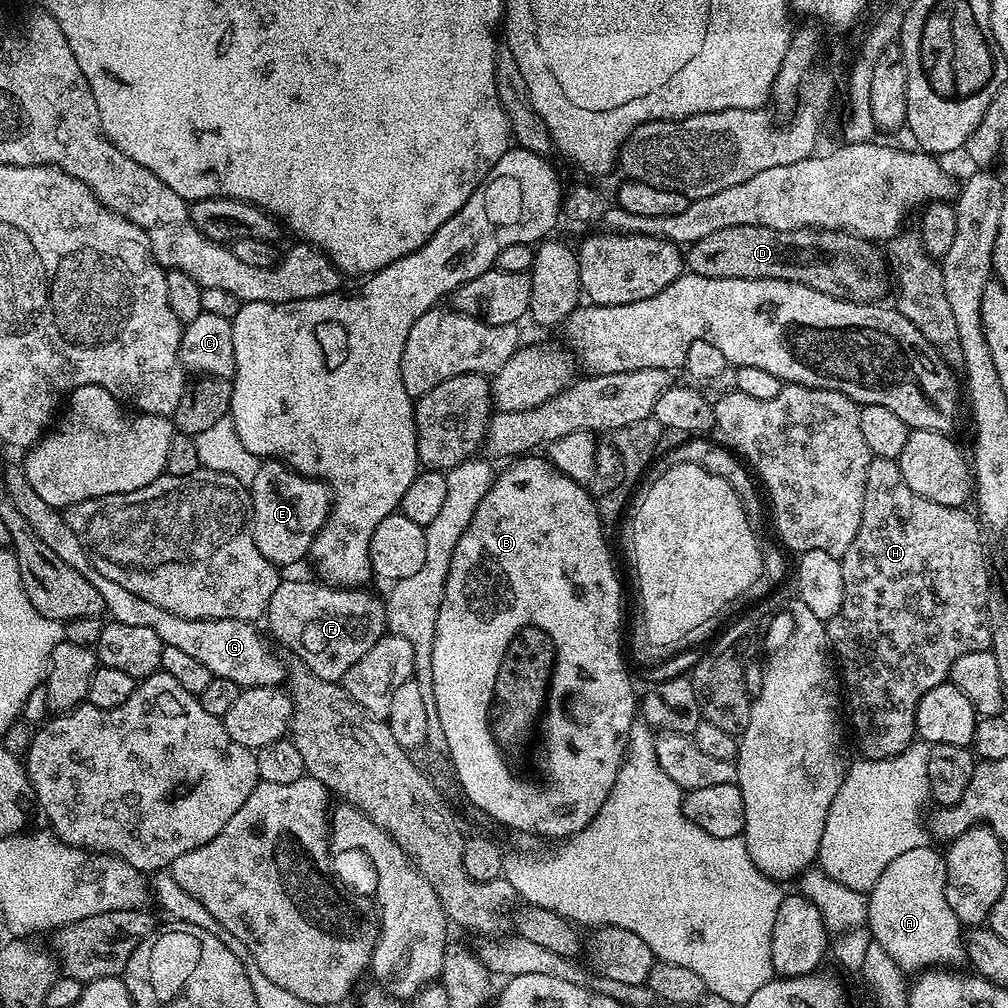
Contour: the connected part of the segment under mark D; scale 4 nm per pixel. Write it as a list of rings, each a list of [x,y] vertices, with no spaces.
[[[730,226],[726,230],[714,230],[714,234],[706,234],[706,238],[698,238],[698,242],[687,245],[683,253],[684,267],[688,272],[698,274],[702,278],[742,278],[743,280],[791,280],[793,284],[804,284],[819,292],[825,292],[827,296],[839,296],[841,300],[855,300],[857,302],[876,302],[884,291],[889,291],[890,269],[883,251],[880,252],[875,243],[865,240],[850,232],[837,232],[835,230],[821,230],[818,228],[799,228],[783,232],[782,230],[770,230],[766,226]]]

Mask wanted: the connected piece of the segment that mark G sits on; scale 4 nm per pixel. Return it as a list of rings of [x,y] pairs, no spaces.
[[[23,467],[8,468],[2,472],[2,478],[8,487],[10,502],[14,502],[14,510],[30,522],[33,532],[45,542],[58,558],[71,566],[102,595],[105,611],[109,617],[129,626],[146,626],[156,632],[164,645],[176,646],[178,650],[192,655],[202,666],[206,666],[213,676],[226,677],[240,687],[277,687],[286,678],[286,666],[274,654],[269,644],[249,621],[238,619],[186,619],[172,614],[144,598],[130,593],[118,582],[113,582],[105,575],[100,575],[89,560],[85,545],[74,530],[64,520],[64,512],[51,508],[42,497],[34,491],[34,486],[26,478]]]

